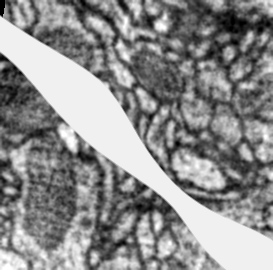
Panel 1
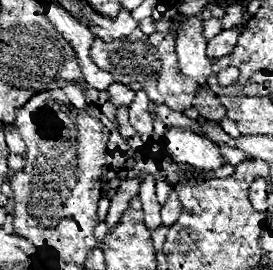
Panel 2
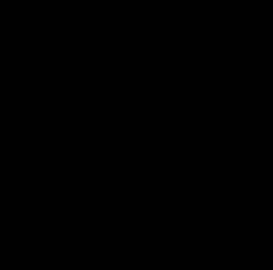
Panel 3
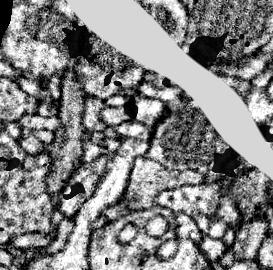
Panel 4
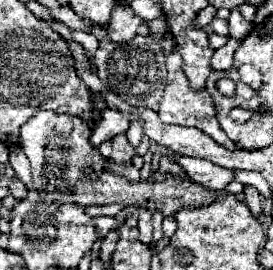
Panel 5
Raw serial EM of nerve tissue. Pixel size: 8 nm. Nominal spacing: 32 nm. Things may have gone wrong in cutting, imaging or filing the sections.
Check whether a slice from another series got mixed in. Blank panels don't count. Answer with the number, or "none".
none

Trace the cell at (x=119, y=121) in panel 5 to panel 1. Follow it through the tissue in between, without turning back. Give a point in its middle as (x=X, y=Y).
(x=147, y=103)

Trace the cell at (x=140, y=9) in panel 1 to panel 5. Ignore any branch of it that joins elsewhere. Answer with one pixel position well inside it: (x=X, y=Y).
(x=90, y=0)

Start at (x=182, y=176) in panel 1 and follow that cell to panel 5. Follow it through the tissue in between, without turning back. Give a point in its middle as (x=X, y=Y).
(x=202, y=172)

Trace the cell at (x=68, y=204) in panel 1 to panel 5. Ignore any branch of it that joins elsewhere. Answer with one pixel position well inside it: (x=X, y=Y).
(x=48, y=230)

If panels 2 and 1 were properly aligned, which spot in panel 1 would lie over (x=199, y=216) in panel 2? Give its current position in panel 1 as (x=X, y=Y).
(x=190, y=259)

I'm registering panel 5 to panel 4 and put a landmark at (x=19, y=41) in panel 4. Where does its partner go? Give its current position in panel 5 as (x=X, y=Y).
(x=63, y=252)

